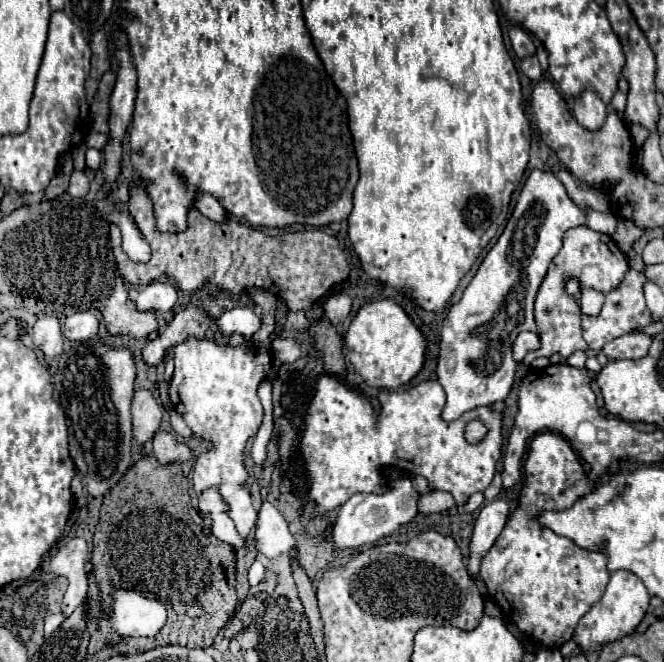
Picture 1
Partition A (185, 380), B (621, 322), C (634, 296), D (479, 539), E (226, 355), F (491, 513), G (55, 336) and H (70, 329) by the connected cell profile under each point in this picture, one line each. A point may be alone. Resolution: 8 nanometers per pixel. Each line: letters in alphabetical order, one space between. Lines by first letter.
A E
B C
D F
G
H

